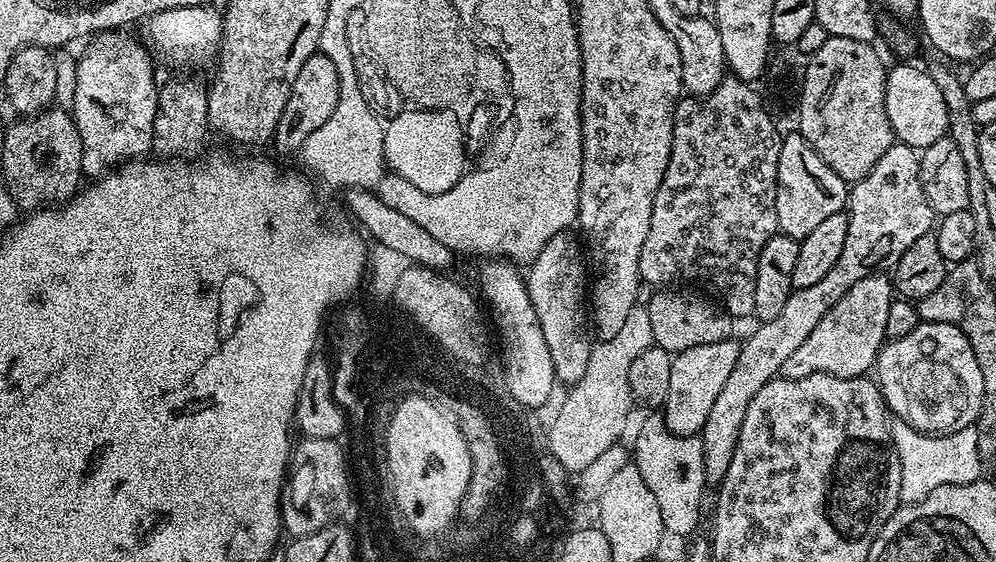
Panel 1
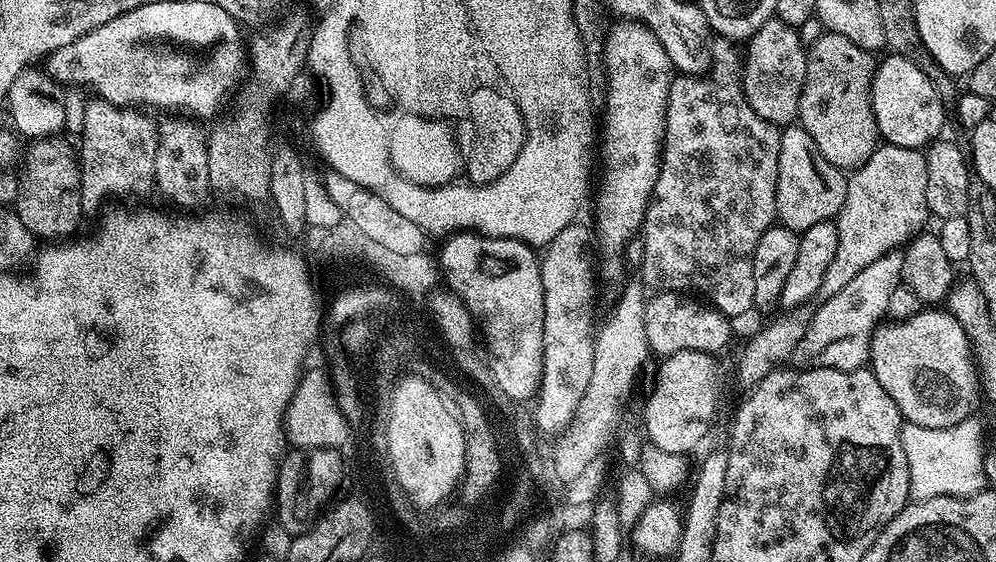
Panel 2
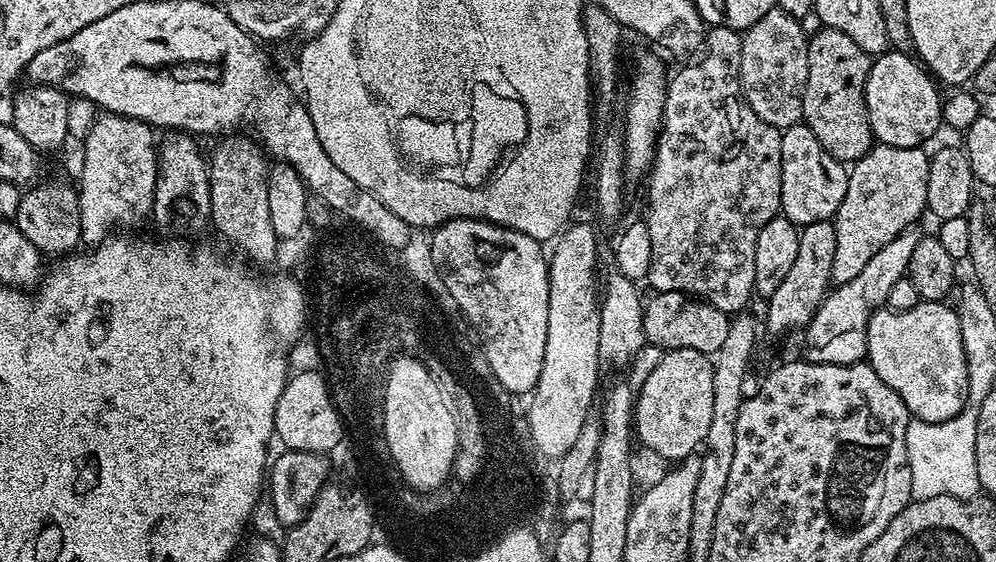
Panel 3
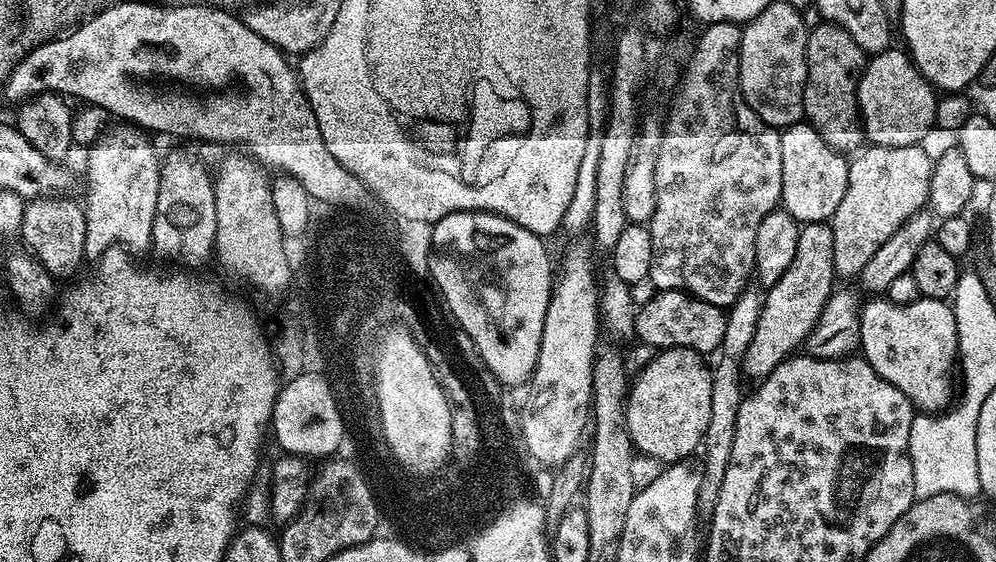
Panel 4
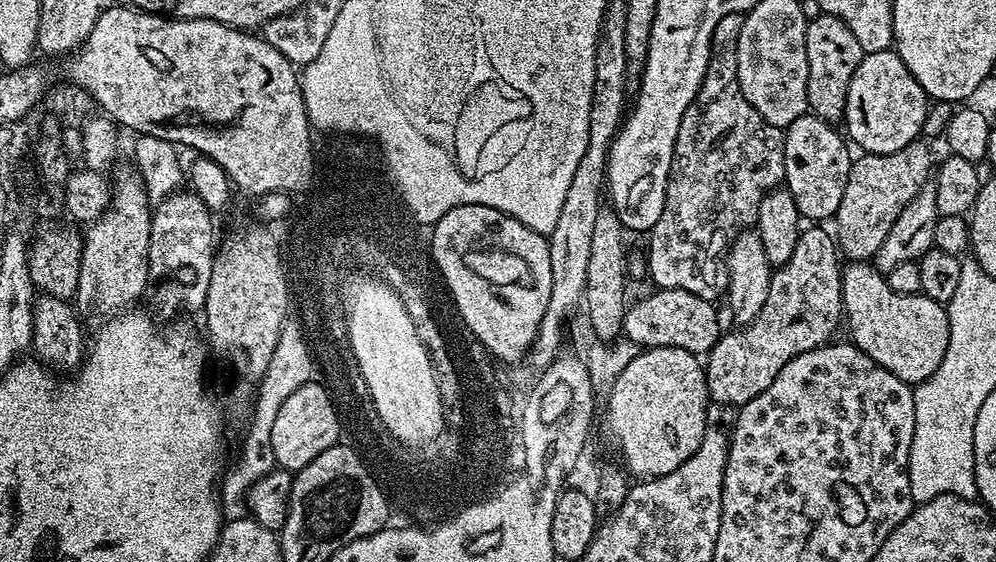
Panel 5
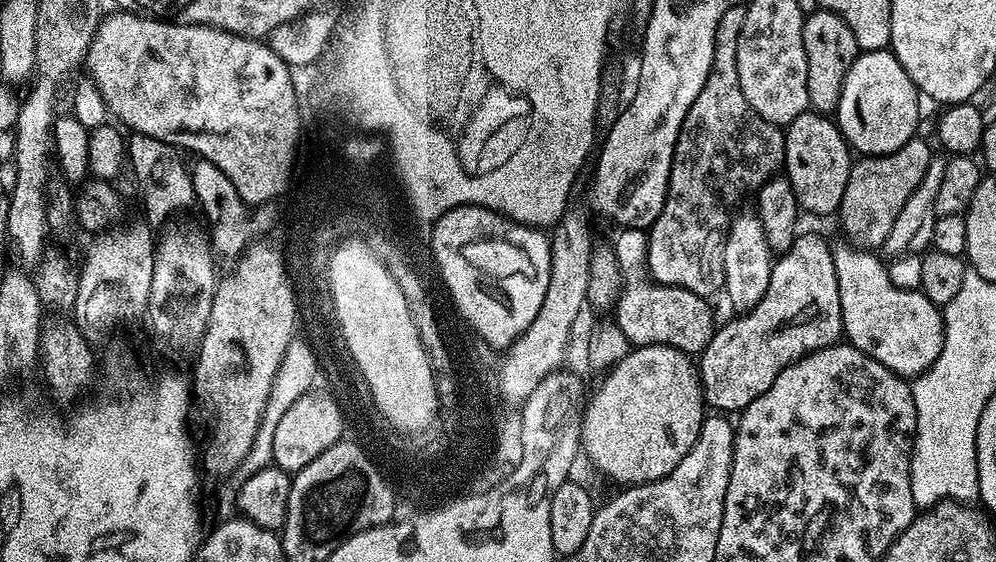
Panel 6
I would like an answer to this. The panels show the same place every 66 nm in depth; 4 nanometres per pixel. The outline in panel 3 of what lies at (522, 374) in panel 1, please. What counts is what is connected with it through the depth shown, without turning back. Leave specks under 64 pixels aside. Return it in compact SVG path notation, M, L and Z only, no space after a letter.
M450 220L441 224L431 233L432 236L432 260L439 279L444 282L447 299L456 298L462 314L475 320L478 335L481 336L486 350L492 360L494 375L500 376L502 389L505 393L518 394L523 388L528 388L532 380L536 380L542 374L542 358L546 354L546 318L548 317L548 262L546 252L542 249L541 241L530 238L526 234L516 232L512 228L502 228L499 224L489 224L486 220Z

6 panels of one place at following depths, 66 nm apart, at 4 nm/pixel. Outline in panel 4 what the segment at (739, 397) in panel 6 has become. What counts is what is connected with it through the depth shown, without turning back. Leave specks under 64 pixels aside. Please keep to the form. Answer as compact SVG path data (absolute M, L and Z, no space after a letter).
M831 223L806 224L798 234L798 251L790 270L778 278L776 284L767 289L764 296L764 309L758 318L754 338L742 357L742 372L745 377L753 376L756 382L777 368L782 361L797 351L796 348L807 341L824 307L834 291L832 280L837 279L834 266L834 234Z

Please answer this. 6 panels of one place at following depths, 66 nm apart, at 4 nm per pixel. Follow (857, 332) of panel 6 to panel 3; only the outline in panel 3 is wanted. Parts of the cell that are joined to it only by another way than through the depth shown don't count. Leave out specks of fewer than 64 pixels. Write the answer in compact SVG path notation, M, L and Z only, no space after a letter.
M926 300L901 312L881 306L868 319L867 363L902 398L915 419L931 424L954 419L970 400L960 313L948 306L938 300Z

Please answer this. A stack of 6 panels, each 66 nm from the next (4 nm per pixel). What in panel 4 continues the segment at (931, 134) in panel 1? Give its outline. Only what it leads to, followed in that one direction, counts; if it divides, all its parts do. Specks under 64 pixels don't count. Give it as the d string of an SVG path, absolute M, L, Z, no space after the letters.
M893 46L884 52L875 53L865 63L864 72L856 86L856 100L860 103L860 123L862 131L869 145L875 146L910 146L920 144L923 136L928 131L933 131L936 122L937 93L934 91L928 79L926 79L916 65L912 63L907 51L898 50Z

